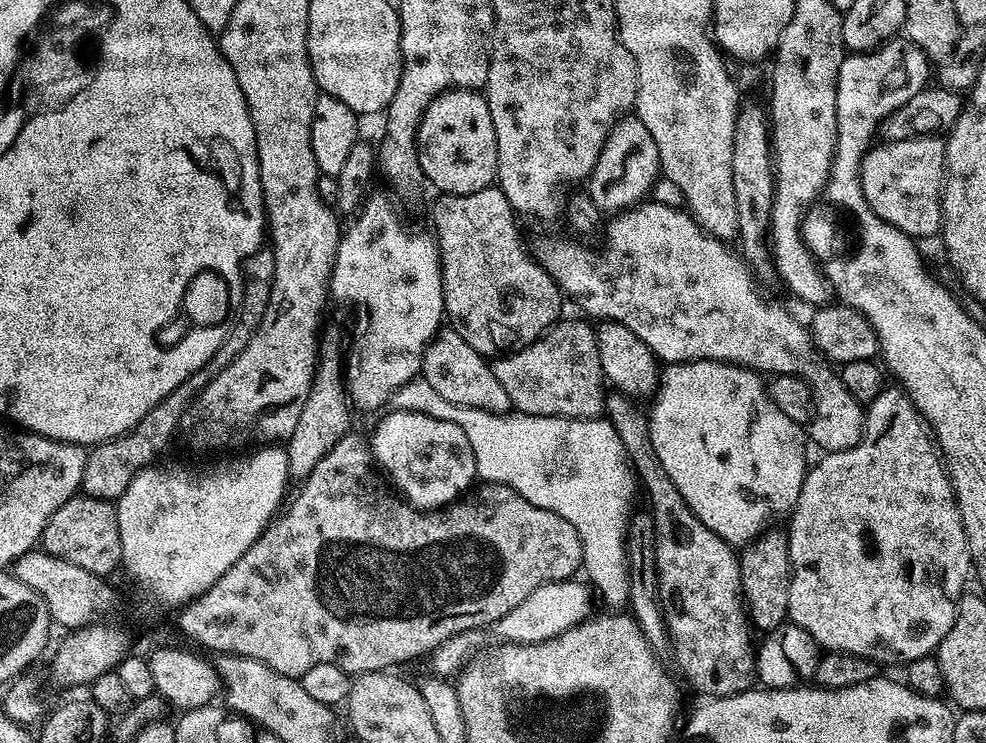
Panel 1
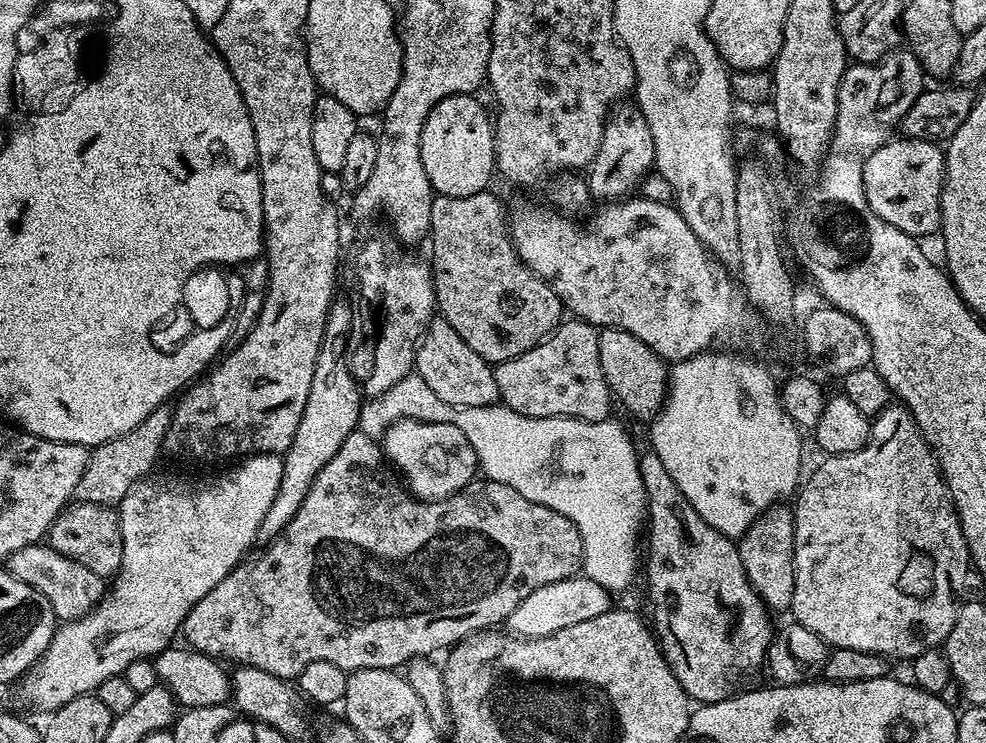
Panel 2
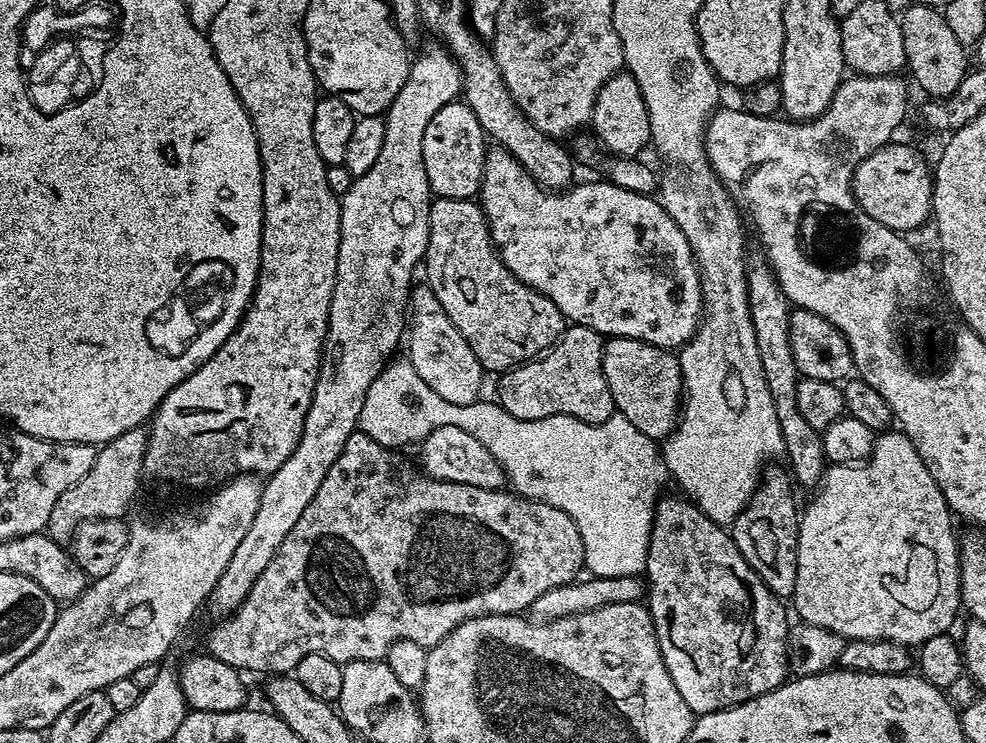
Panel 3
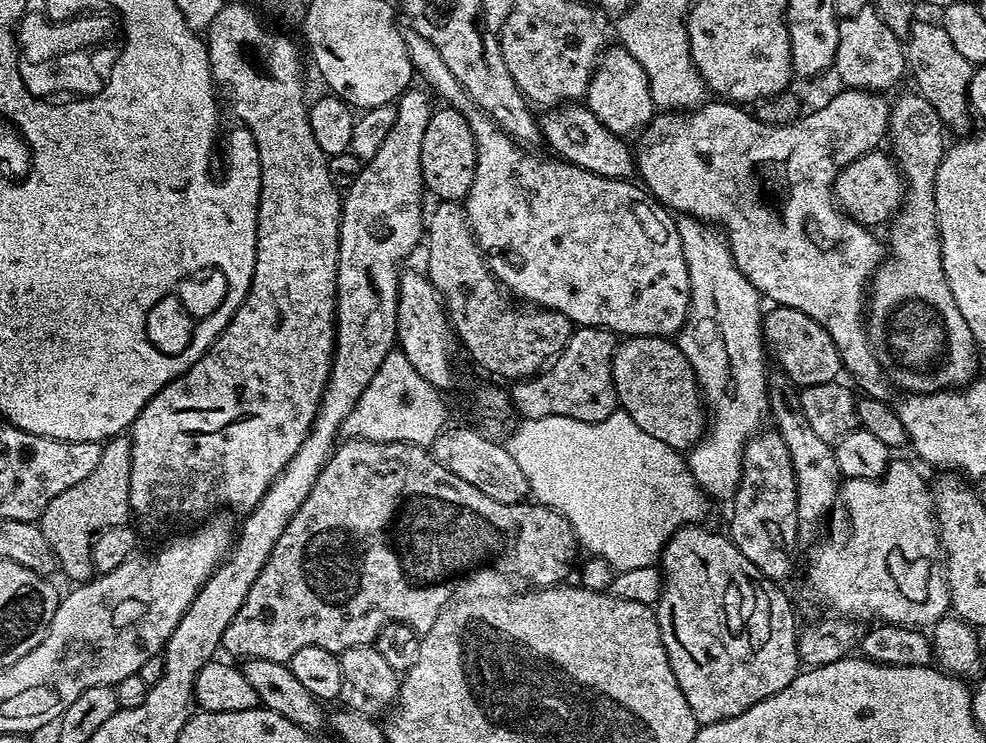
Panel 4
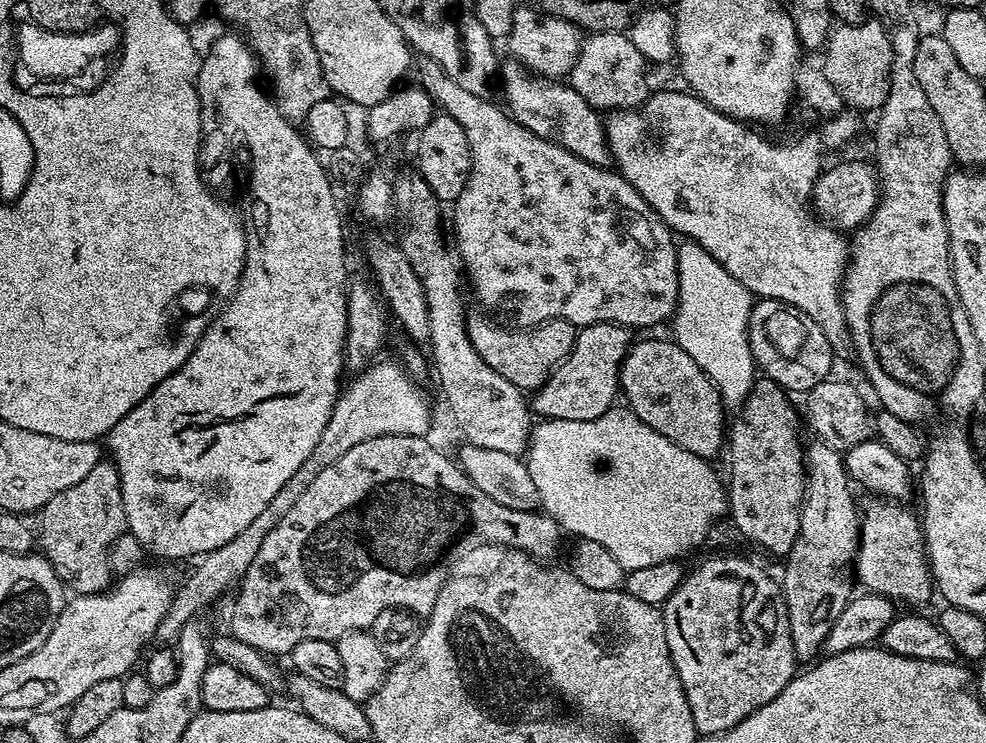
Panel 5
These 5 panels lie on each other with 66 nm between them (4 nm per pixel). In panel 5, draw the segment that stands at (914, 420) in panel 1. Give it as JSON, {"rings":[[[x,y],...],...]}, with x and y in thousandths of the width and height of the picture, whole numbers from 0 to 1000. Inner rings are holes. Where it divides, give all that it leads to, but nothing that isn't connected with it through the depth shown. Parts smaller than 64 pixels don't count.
{"rings":[[[884,676],[874,689],[872,707],[872,736],[866,755],[866,770],[877,786],[880,797],[889,797],[891,802],[900,802],[906,810],[918,808],[921,813],[937,813],[947,802],[947,782],[945,766],[941,758],[941,744],[937,739],[937,712],[932,693],[929,694],[923,685],[917,684],[913,676]]]}

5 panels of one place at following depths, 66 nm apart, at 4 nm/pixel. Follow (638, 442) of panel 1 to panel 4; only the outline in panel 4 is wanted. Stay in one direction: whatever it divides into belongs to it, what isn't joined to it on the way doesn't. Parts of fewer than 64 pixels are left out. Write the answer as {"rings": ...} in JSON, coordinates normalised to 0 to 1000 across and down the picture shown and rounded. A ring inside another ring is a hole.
{"rings":[[[699,708],[689,711],[677,727],[671,744],[671,769],[673,773],[673,793],[669,801],[669,808],[663,816],[665,836],[671,853],[671,869],[675,869],[675,880],[680,886],[680,902],[684,902],[684,913],[688,913],[688,923],[692,923],[692,934],[696,934],[696,945],[700,945],[700,956],[704,956],[704,966],[707,976],[713,977],[732,972],[736,966],[744,966],[761,950],[789,934],[789,929],[797,929],[801,923],[803,914],[812,903],[813,895],[809,880],[809,844],[807,845],[807,824],[803,820],[803,813],[799,809],[799,802],[794,797],[792,787],[788,782],[777,778],[753,740],[737,720],[729,721],[726,716],[721,716],[715,708]]]}

